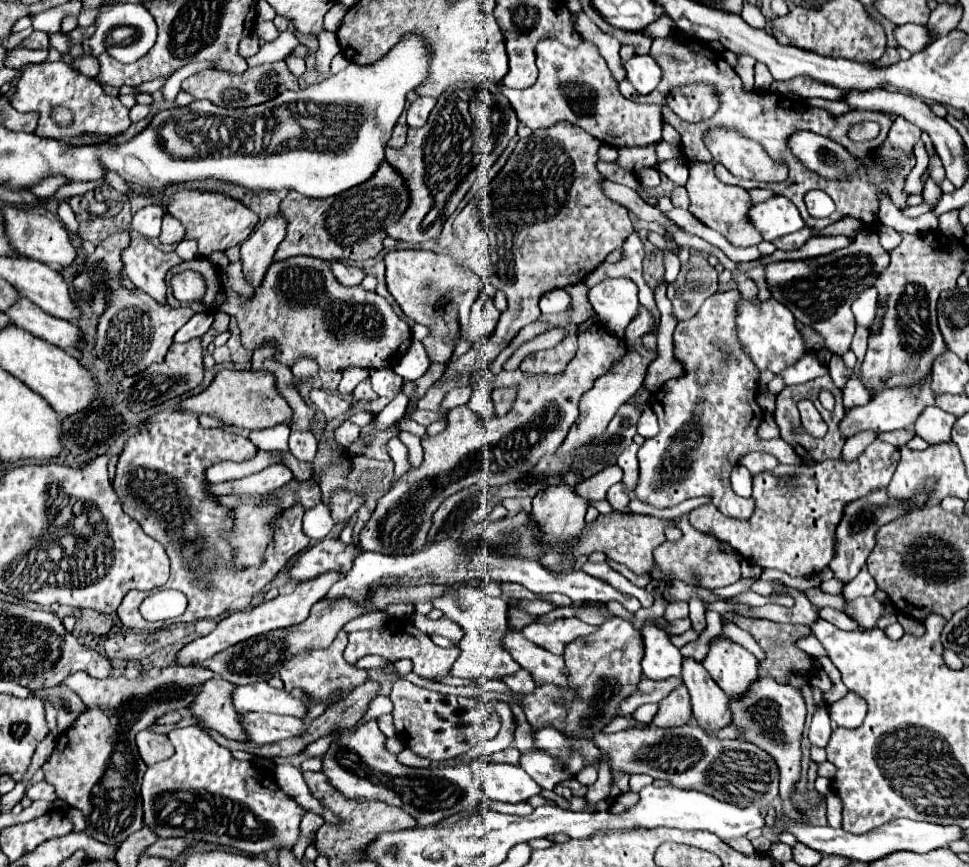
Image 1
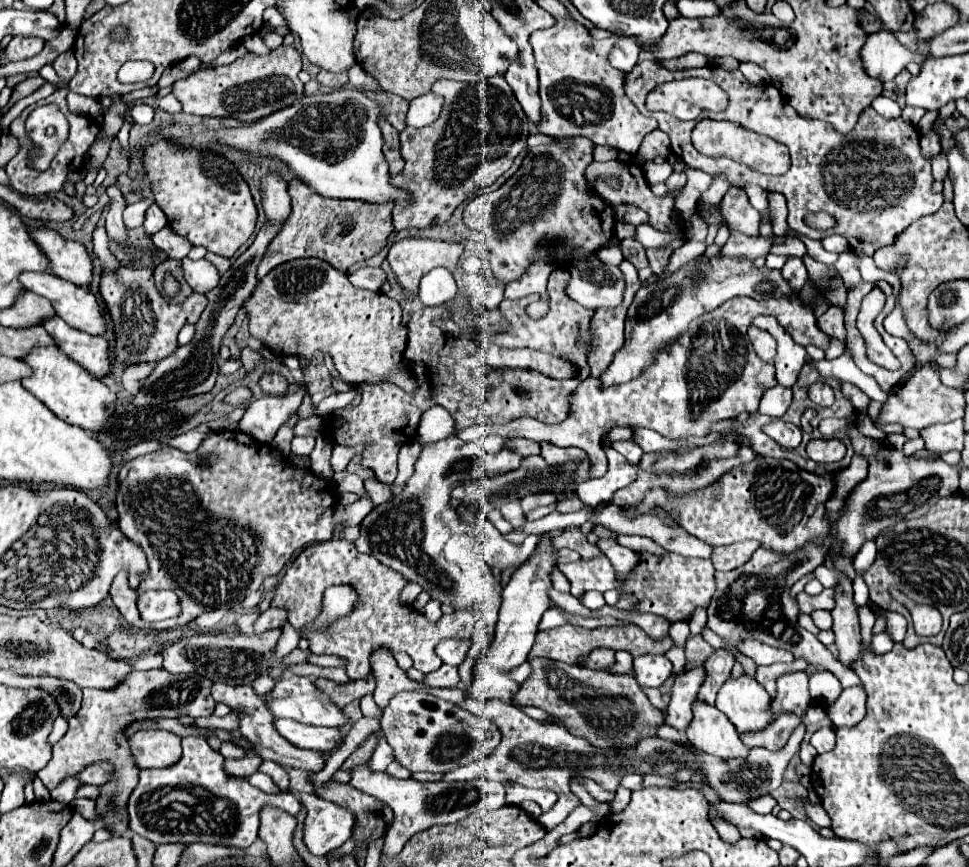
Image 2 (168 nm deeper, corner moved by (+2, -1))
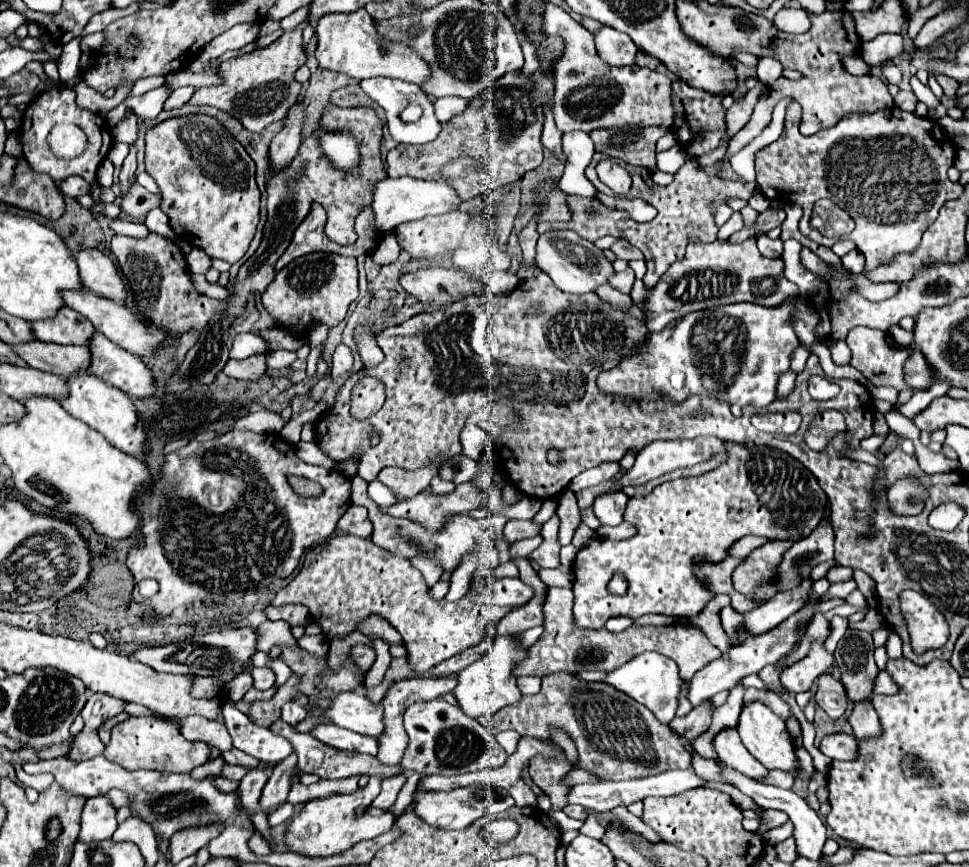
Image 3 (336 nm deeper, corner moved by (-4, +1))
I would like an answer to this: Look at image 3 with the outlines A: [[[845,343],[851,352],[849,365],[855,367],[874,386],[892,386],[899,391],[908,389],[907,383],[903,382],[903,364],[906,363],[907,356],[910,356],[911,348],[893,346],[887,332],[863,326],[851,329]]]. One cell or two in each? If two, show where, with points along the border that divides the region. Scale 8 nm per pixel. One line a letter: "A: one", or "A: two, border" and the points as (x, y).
A: one

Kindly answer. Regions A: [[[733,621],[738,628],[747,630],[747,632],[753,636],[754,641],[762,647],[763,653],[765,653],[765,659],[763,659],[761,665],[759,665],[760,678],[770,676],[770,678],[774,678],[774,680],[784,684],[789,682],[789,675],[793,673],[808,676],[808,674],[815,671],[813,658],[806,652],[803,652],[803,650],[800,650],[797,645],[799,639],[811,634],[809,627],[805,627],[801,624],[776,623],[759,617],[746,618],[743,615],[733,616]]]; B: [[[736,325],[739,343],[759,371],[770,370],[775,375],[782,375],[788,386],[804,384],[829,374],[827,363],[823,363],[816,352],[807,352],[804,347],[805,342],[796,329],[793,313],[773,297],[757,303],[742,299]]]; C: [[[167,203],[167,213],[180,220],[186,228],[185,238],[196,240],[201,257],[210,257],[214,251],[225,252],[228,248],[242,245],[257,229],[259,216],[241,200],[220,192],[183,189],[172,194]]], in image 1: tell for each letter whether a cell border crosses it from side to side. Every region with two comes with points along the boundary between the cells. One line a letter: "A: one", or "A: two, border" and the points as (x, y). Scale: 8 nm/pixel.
A: one
B: two, border (807, 352), (793, 364), (789, 365), (781, 374)
C: one

